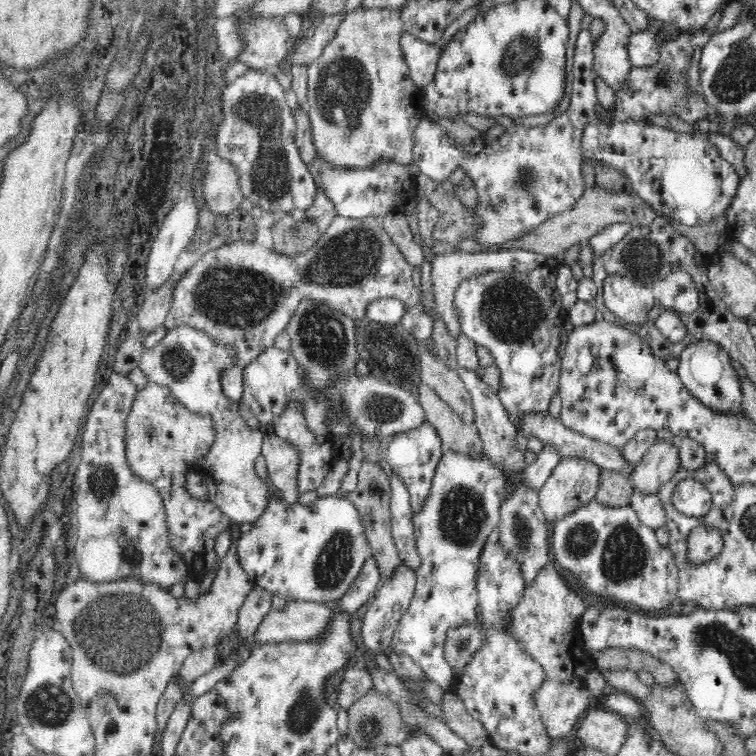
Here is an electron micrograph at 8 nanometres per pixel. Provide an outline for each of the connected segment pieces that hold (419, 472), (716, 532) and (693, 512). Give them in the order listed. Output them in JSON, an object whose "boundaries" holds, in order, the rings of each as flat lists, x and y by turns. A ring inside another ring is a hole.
{"boundaries":[[[426,420,417,428,386,438,380,446,387,452,385,460,390,468,403,476,407,483,410,493,410,510,412,511,412,520,414,520,419,517,420,513,423,513,423,508,431,497,433,478,444,453,441,436,434,425]],[[700,522,692,527,686,542,686,562,690,566,700,566,714,561,724,550,724,538,721,530,710,523]],[[692,480,676,485,672,500,676,510,692,517,706,514,711,506,708,490,704,489,704,485]]]}

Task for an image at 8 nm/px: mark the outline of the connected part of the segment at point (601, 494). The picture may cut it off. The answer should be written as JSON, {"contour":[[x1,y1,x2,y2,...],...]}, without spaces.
{"contour":[[602,470,595,498,606,506,622,507,628,505,634,490,633,483,626,475]]}

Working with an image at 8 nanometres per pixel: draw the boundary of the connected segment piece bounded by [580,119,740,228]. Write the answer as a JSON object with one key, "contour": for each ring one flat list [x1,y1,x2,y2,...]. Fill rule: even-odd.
{"contour":[[598,119,597,122,586,122,581,131,580,152,580,156,582,156,584,160,590,160,594,163,597,162,613,168,614,170,624,172,624,174,630,178,631,185,633,186,632,190,638,193,642,200,649,202,658,215,667,215,668,218,672,218,676,223,685,224,690,228,699,224,702,225,703,223,713,220,716,216,720,216,722,210,724,210,724,208,730,204,730,200,733,200,735,197,737,186,740,181,732,166,721,157,717,146,706,135,696,133,677,133,674,130,665,129,664,127,654,125,651,122,628,121,612,124,600,119]]}

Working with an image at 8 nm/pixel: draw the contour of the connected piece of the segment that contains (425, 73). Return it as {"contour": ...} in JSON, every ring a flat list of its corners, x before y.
{"contour":[[405,29,400,34,400,53,408,65,408,77,419,90,433,83,439,61,438,45,430,44,413,36]]}

